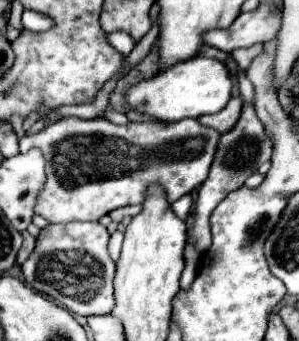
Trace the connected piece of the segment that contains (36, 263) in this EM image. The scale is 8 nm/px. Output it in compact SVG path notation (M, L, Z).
M99 222L49 224L39 236L33 254L21 266L23 278L37 292L51 296L79 316L105 316L113 308L113 276L115 264L107 254L109 232Z

